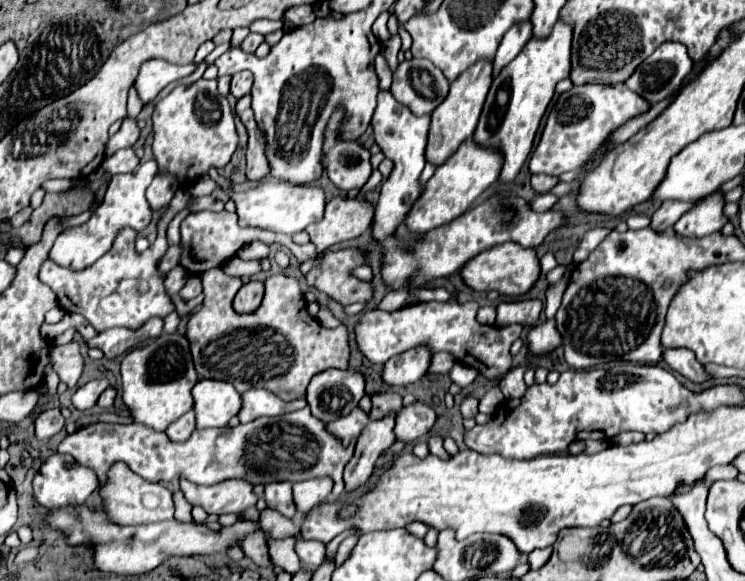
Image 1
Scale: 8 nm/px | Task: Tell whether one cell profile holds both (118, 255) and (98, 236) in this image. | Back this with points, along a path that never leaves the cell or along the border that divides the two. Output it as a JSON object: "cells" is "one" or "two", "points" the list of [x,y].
{"cells":"two","points":[[49,256],[57,264],[69,270],[81,271],[92,266],[111,249],[115,236],[123,228],[134,228],[137,234]]}

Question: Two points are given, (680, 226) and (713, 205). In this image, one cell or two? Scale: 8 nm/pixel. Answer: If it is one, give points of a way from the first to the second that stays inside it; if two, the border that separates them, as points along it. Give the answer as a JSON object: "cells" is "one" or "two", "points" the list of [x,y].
{"cells":"one","points":[[682,221]]}

